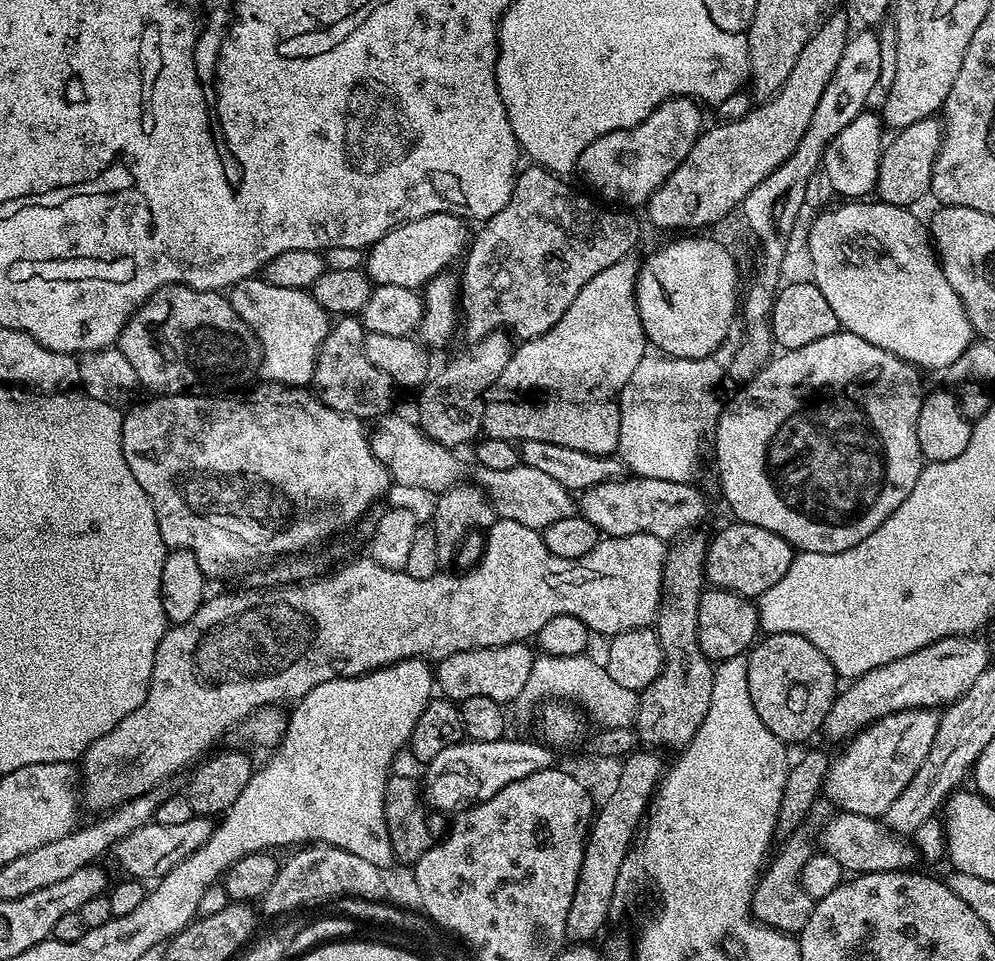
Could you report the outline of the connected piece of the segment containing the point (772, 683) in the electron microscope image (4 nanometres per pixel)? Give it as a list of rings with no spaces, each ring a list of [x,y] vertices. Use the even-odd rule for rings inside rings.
[[[798,634],[765,635],[748,656],[748,681],[750,702],[754,702],[758,718],[766,722],[770,734],[788,746],[800,744],[823,729],[826,714],[838,695],[834,666],[818,646]]]

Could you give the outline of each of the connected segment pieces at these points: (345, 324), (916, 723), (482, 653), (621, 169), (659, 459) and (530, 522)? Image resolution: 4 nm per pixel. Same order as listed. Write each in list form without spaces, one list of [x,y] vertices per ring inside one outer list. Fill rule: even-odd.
[[[341,316],[335,321],[334,327],[328,333],[326,342],[320,347],[321,357],[332,368],[336,368],[336,376],[332,372],[324,373],[318,370],[312,376],[315,395],[319,401],[330,410],[347,413],[355,416],[363,422],[372,422],[385,414],[391,413],[392,390],[394,383],[378,366],[370,362],[364,349],[364,337],[366,329],[356,316]],[[368,388],[368,400],[364,397],[364,391]]]
[[[930,708],[904,710],[875,720],[847,741],[843,745],[844,753],[831,761],[823,795],[828,795],[837,804],[837,809],[873,818],[883,817],[898,794],[906,790],[926,754],[930,754],[939,721],[940,712]]]
[[[527,643],[507,644],[506,646],[494,646],[493,648],[479,648],[478,650],[462,650],[458,654],[450,654],[450,658],[439,661],[434,668],[434,680],[445,697],[453,702],[459,702],[466,698],[494,698],[494,702],[505,706],[511,705],[518,699],[522,686],[526,684],[530,668],[534,659],[534,652]]]
[[[676,96],[660,103],[638,126],[623,128],[604,134],[586,146],[579,156],[577,171],[604,197],[618,202],[643,205],[647,203],[654,190],[674,172],[693,149],[694,142],[703,131],[701,105],[687,96]]]
[[[658,354],[645,355],[630,381],[620,392],[619,446],[617,455],[624,466],[637,476],[659,478],[662,481],[687,483],[698,468],[704,434],[715,427],[723,408],[723,401],[714,392],[716,386],[726,378],[726,366],[717,357],[706,359],[674,359]]]
[[[519,464],[510,470],[490,470],[477,467],[475,483],[483,488],[492,503],[497,517],[510,522],[522,522],[522,526],[530,526],[537,530],[546,529],[551,523],[577,515],[578,504],[573,493],[566,486],[554,482],[554,478],[542,474],[542,470],[534,470],[525,464]]]

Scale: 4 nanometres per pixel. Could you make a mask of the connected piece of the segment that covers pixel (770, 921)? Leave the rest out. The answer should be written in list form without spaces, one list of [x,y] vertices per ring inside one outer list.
[[[800,827],[779,845],[778,851],[771,857],[757,883],[756,893],[752,895],[753,917],[768,928],[777,928],[779,932],[798,934],[804,929],[806,922],[810,922],[814,901],[810,898],[810,894],[806,894],[800,881],[806,862],[814,854],[813,841],[812,844],[808,841],[811,836],[813,839],[814,832],[809,828]]]

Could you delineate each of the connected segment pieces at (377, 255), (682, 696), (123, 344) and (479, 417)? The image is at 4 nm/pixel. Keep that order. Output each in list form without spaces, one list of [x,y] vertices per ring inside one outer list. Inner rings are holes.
[[[435,212],[426,218],[400,224],[367,249],[368,261],[362,264],[363,271],[368,273],[368,279],[373,285],[423,289],[439,272],[451,269],[451,264],[456,259],[457,263],[465,255],[470,244],[467,226],[469,227],[461,217],[450,212]]]
[[[700,534],[679,537],[664,554],[664,585],[654,621],[664,665],[658,678],[639,693],[639,704],[634,709],[634,731],[640,735],[640,744],[653,750],[683,750],[698,734],[698,726],[702,726],[706,710],[710,710],[710,694],[714,694],[714,664],[698,642],[698,602],[706,588],[704,559],[708,540],[696,535]]]
[[[165,284],[163,288],[154,293],[133,316],[128,319],[126,326],[120,335],[118,346],[122,350],[122,354],[126,354],[130,366],[134,366],[134,374],[137,381],[141,385],[144,384],[149,388],[149,393],[157,396],[182,396],[185,394],[220,394],[225,390],[232,390],[236,383],[241,380],[244,386],[251,385],[255,376],[259,377],[262,372],[262,366],[256,362],[256,346],[259,344],[258,338],[254,334],[254,330],[250,330],[250,326],[246,326],[246,322],[238,316],[238,310],[234,310],[234,306],[228,301],[227,295],[223,291],[207,292],[206,290],[198,290],[191,288],[185,284]]]
[[[501,330],[469,343],[467,347],[440,373],[437,371],[429,375],[419,389],[420,401],[416,404],[415,419],[420,429],[434,442],[453,450],[460,450],[463,444],[471,445],[481,435],[484,427],[484,395],[490,386],[494,386],[494,382],[498,382],[498,374],[506,370],[506,362],[510,362],[514,351],[514,340],[509,333]]]

